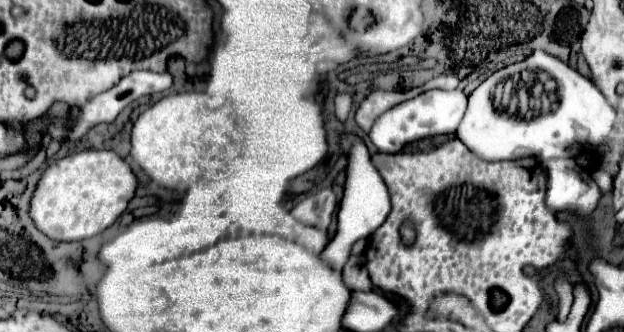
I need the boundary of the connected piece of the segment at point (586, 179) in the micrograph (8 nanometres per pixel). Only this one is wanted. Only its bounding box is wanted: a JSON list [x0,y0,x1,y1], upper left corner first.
[546,159,600,219]

